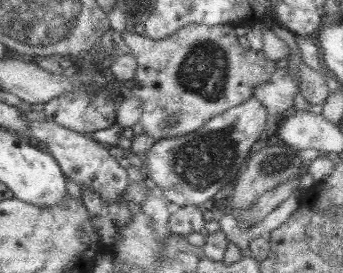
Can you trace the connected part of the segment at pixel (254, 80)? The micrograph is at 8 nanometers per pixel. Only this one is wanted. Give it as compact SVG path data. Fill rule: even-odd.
M190 23L163 39L151 39L144 34L127 30L121 33L137 62L135 77L127 84L127 94L137 96L143 101L143 113L138 123L142 125L143 133L156 141L175 139L199 131L212 117L251 98L254 87L265 83L277 70L276 62L267 59L262 51L239 44L233 26L228 24L206 26Z

